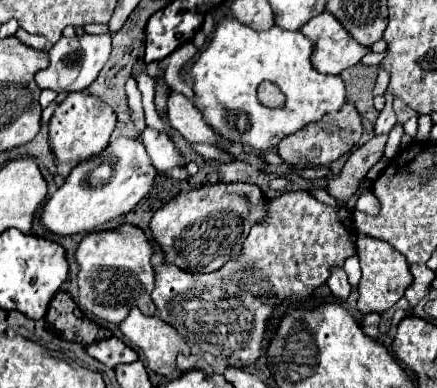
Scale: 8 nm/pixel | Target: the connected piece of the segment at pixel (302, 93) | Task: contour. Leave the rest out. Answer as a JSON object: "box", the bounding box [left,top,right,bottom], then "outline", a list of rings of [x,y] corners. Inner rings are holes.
{"box":[189,16,345,150],"outline":[[[225,16],[215,26],[215,36],[207,42],[203,52],[197,56],[195,62],[189,64],[189,76],[193,80],[193,104],[201,112],[203,120],[223,138],[235,140],[239,144],[249,144],[251,148],[257,148],[257,150],[273,148],[283,140],[283,136],[297,132],[299,128],[307,126],[309,122],[321,120],[323,114],[341,108],[341,104],[345,102],[345,86],[343,86],[341,78],[317,72],[311,66],[309,56],[311,56],[311,42],[301,32],[283,30],[279,26],[257,32],[257,30],[241,24],[237,18]],[[263,80],[275,82],[283,90],[283,94],[285,94],[283,108],[271,110],[271,108],[265,108],[257,100],[257,86]]]}

